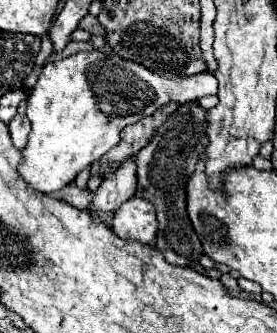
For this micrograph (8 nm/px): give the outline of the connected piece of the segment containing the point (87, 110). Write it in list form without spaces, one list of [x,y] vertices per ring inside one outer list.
[[[96,49],[80,51],[66,59],[46,63],[36,85],[28,91],[26,115],[32,123],[32,131],[28,135],[28,147],[24,147],[22,151],[24,161],[20,163],[18,173],[36,191],[42,191],[42,193],[58,191],[66,183],[72,183],[78,171],[82,171],[86,165],[92,165],[106,151],[110,151],[118,143],[120,131],[126,125],[138,123],[140,119],[152,115],[160,105],[168,101],[188,103],[188,101],[198,101],[204,95],[216,95],[216,81],[210,71],[202,71],[198,75],[172,81],[160,75],[154,75],[152,71],[148,71],[146,67],[138,63],[126,63],[118,55],[106,55]]]

